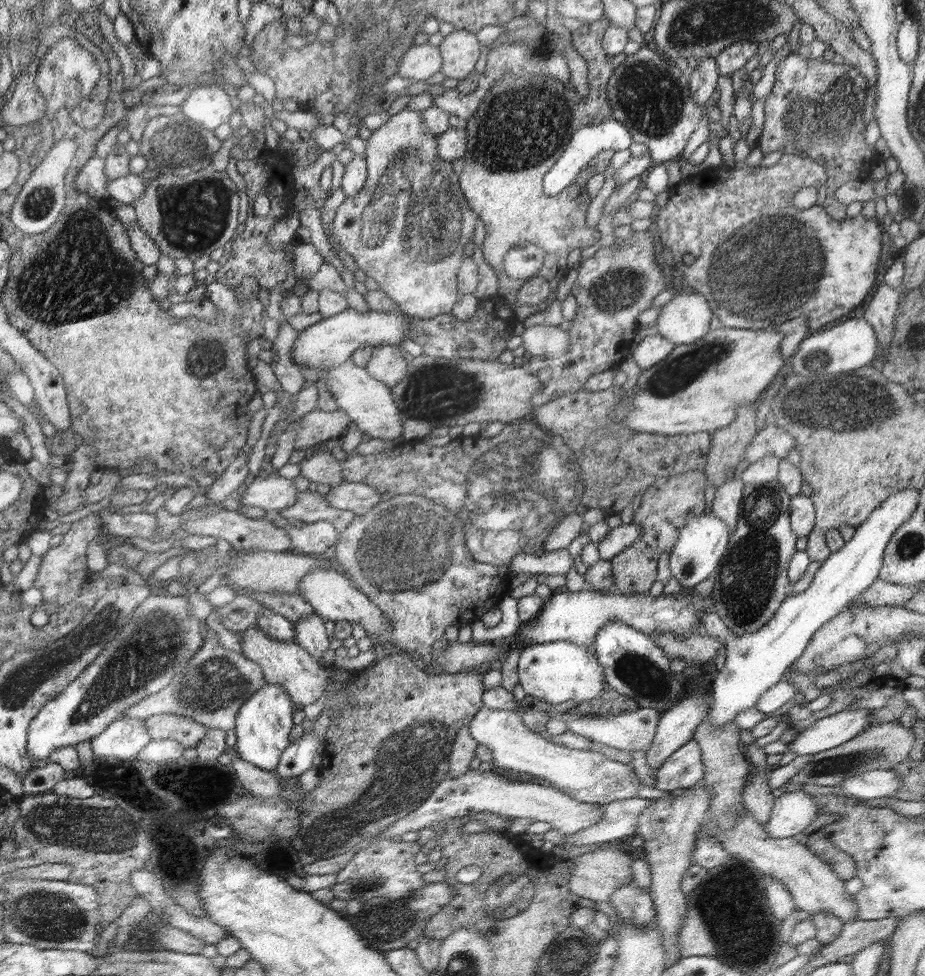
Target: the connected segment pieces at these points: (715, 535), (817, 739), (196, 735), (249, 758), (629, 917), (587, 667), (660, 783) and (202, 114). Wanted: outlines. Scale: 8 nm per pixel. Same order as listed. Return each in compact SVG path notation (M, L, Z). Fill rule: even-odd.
M714 512L702 516L691 517L686 526L681 527L679 543L671 553L670 572L682 587L690 589L700 582L704 582L712 573L716 572L723 555L730 542L730 528L726 521Z
M868 709L842 711L818 719L812 726L796 732L796 737L788 743L789 752L796 753L797 756L808 756L840 747L841 744L847 743L866 730L873 723L873 719L874 714L868 712Z
M168 713L146 718L145 725L153 739L177 740L188 749L194 749L210 729L195 718Z
M266 683L240 707L235 724L235 751L238 752L238 757L264 771L277 772L282 754L290 744L290 732L294 728L292 716L294 701L288 696L286 688Z
M636 883L624 884L608 901L626 924L655 926L656 916L650 888L640 889Z
M566 641L526 646L520 653L517 672L519 684L528 696L534 696L554 706L562 702L582 704L598 699L607 686L606 672L603 664L600 664L599 657L584 645Z
M693 738L658 768L655 789L664 792L692 789L705 779L706 766L703 764L703 753L699 741Z
M218 85L194 86L181 104L183 118L192 119L208 130L229 122L236 101Z

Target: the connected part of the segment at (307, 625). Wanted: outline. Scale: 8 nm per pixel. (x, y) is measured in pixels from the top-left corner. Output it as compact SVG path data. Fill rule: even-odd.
M317 613L309 614L296 622L293 641L302 648L308 649L316 660L321 660L322 654L329 649L330 638L324 628L325 619Z

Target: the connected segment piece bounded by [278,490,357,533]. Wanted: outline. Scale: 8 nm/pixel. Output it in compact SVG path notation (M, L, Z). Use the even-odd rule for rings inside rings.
M312 490L300 491L297 494L297 501L279 513L291 523L301 520L312 524L324 520L333 524L339 533L344 532L357 517L351 510L333 507L325 495Z

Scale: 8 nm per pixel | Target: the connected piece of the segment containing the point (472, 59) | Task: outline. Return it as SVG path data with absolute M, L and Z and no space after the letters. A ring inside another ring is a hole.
M458 29L445 36L438 48L443 58L442 75L457 81L462 81L474 70L482 52L475 33Z

